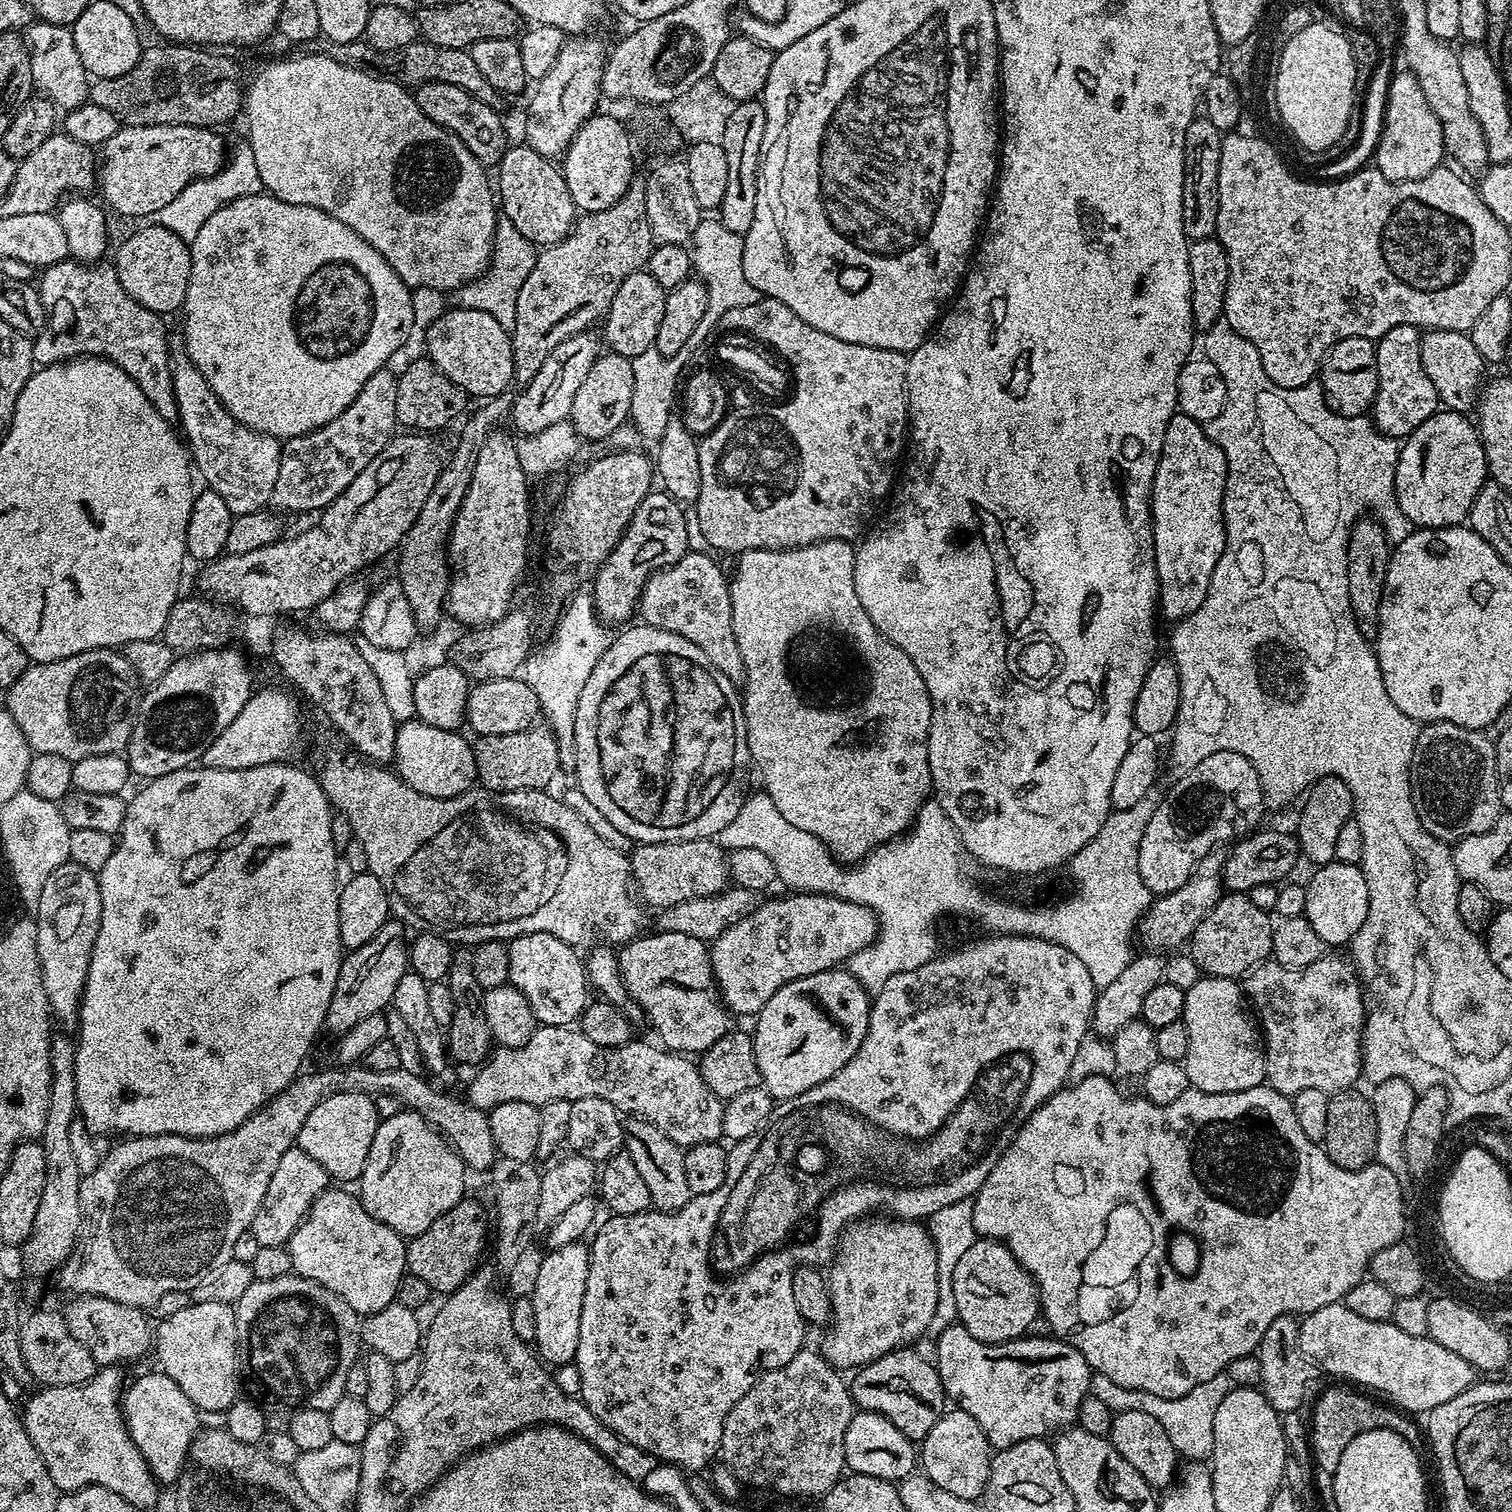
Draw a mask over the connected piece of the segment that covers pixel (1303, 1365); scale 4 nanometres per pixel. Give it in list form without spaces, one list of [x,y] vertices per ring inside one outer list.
[[[1295,1315],[1274,1318],[1266,1334],[1262,1334],[1258,1355],[1262,1362],[1260,1388],[1270,1406],[1281,1414],[1303,1409],[1304,1399],[1307,1398],[1308,1391],[1316,1380],[1318,1368],[1309,1360],[1300,1345],[1300,1320]]]

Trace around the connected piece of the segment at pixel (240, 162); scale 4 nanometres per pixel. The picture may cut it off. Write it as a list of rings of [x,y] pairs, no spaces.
[[[240,142],[233,152],[231,149],[224,167],[219,172],[215,172],[213,176],[206,176],[202,180],[195,180],[190,186],[186,186],[186,190],[182,190],[182,194],[178,194],[174,202],[170,202],[165,208],[156,212],[154,220],[155,223],[166,226],[166,230],[174,230],[178,238],[190,242],[198,238],[198,230],[202,230],[206,218],[210,218],[214,210],[226,206],[231,200],[243,196],[255,196],[261,188],[258,165],[254,162],[252,147],[246,142]]]

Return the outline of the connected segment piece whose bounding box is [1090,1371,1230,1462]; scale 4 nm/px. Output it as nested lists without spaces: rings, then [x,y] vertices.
[[[1227,1371],[1218,1373],[1210,1382],[1202,1382],[1202,1386],[1194,1386],[1190,1394],[1182,1394],[1178,1398],[1158,1398],[1158,1394],[1146,1394],[1142,1390],[1126,1390],[1126,1386],[1118,1386],[1118,1382],[1110,1382],[1110,1378],[1093,1375],[1091,1395],[1110,1406],[1113,1414],[1126,1410],[1142,1410],[1142,1414],[1151,1414],[1158,1418],[1170,1438],[1174,1442],[1177,1453],[1192,1462],[1204,1462],[1212,1455],[1214,1446],[1214,1414],[1218,1414],[1218,1406],[1222,1406],[1222,1398],[1230,1390]]]

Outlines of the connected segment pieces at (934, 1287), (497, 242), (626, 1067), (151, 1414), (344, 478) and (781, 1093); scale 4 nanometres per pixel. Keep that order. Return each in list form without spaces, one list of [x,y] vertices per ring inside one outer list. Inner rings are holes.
[[[871,1224],[865,1225],[864,1228],[857,1228],[848,1236],[848,1245],[845,1247],[844,1255],[840,1255],[838,1262],[832,1268],[827,1269],[826,1279],[828,1281],[828,1293],[832,1299],[832,1319],[827,1325],[828,1333],[824,1336],[824,1348],[822,1355],[833,1368],[845,1370],[859,1370],[864,1365],[882,1358],[886,1354],[903,1349],[905,1346],[912,1346],[916,1339],[923,1332],[927,1333],[931,1326],[931,1320],[934,1318],[936,1307],[938,1306],[938,1258],[936,1257],[936,1247],[931,1236],[928,1235],[927,1227],[915,1228],[912,1225],[900,1224]]]
[[[503,218],[497,219],[496,236],[492,239],[492,259],[489,260],[487,269],[483,274],[477,276],[475,280],[463,284],[461,288],[455,289],[455,303],[462,308],[477,308],[478,310],[482,310],[486,314],[490,314],[490,318],[494,318],[494,322],[498,322],[502,327],[510,330],[514,326],[518,290],[522,290],[522,282],[526,282],[526,274],[530,274],[530,270],[534,270],[534,262],[537,255],[538,252],[534,245],[525,236],[518,234],[514,222]]]
[[[549,1024],[537,1027],[536,1032],[530,1038],[530,1042],[526,1042],[517,1048],[502,1048],[497,1047],[495,1051],[489,1055],[488,1059],[483,1064],[475,1069],[476,1077],[468,1084],[468,1096],[466,1095],[467,1103],[474,1105],[476,1108],[490,1110],[494,1106],[498,1106],[502,1102],[510,1102],[511,1100],[526,1100],[529,1102],[535,1101],[535,1096],[539,1098],[556,1098],[561,1094],[579,1094],[586,1098],[606,1098],[606,1102],[610,1102],[622,1114],[631,1114],[636,1118],[643,1118],[650,1121],[654,1126],[658,1126],[658,1130],[662,1130],[664,1134],[678,1147],[682,1149],[693,1148],[696,1144],[702,1142],[717,1142],[724,1136],[724,1105],[725,1101],[719,1100],[714,1094],[714,1090],[710,1090],[710,1086],[706,1086],[706,1082],[702,1078],[699,1067],[695,1063],[692,1064],[687,1055],[677,1054],[671,1050],[665,1050],[663,1047],[652,1044],[636,1044],[637,1042],[629,1042],[621,1048],[607,1048],[606,1046],[597,1046],[594,1042],[590,1042],[590,1038],[586,1038],[572,1026],[559,1028],[558,1026],[550,1026]]]
[[[153,1370],[149,1376],[140,1376],[129,1383],[122,1398],[124,1424],[128,1427],[130,1438],[138,1446],[148,1469],[164,1486],[175,1485],[184,1471],[188,1459],[188,1412],[190,1405],[182,1390],[159,1371]]]
[[[387,366],[380,368],[362,386],[358,398],[342,410],[330,422],[326,422],[321,428],[315,428],[312,432],[305,432],[303,436],[289,436],[283,441],[280,450],[280,461],[278,462],[278,482],[274,482],[272,491],[271,507],[276,510],[285,508],[288,512],[313,512],[319,513],[366,470],[366,466],[378,453],[392,441],[394,433],[398,428],[396,419],[396,407],[398,406],[398,376],[391,372]]]
[[[847,970],[810,974],[782,986],[778,994],[774,994],[774,998],[770,998],[770,1002],[766,1002],[766,1006],[762,1006],[762,1010],[756,1013],[756,1032],[751,1033],[762,1087],[772,1095],[773,1101],[789,1100],[806,1094],[814,1086],[838,1074],[838,1070],[842,1070],[842,1066],[846,1066],[846,1062],[854,1058],[858,1046],[862,1046],[866,1038],[869,1007],[868,992]],[[820,1008],[825,1008],[828,1012],[844,1012],[844,1032]]]

